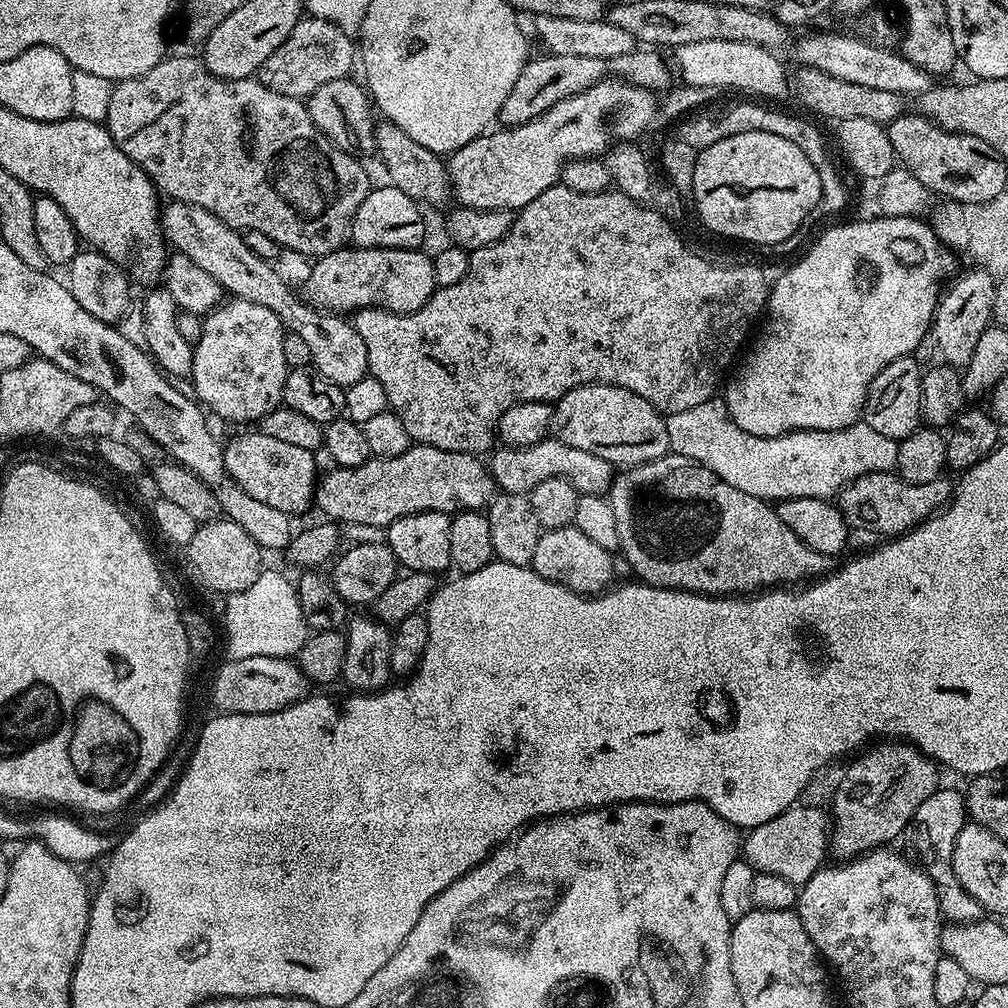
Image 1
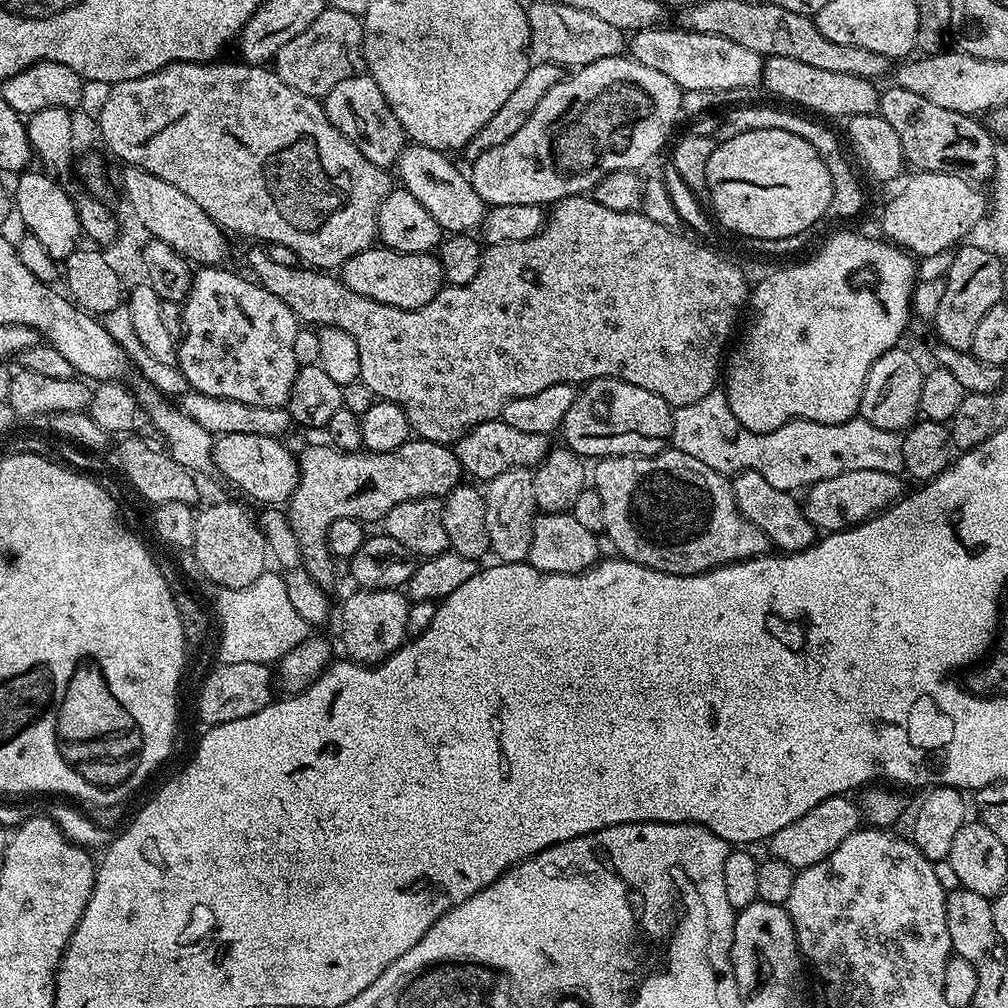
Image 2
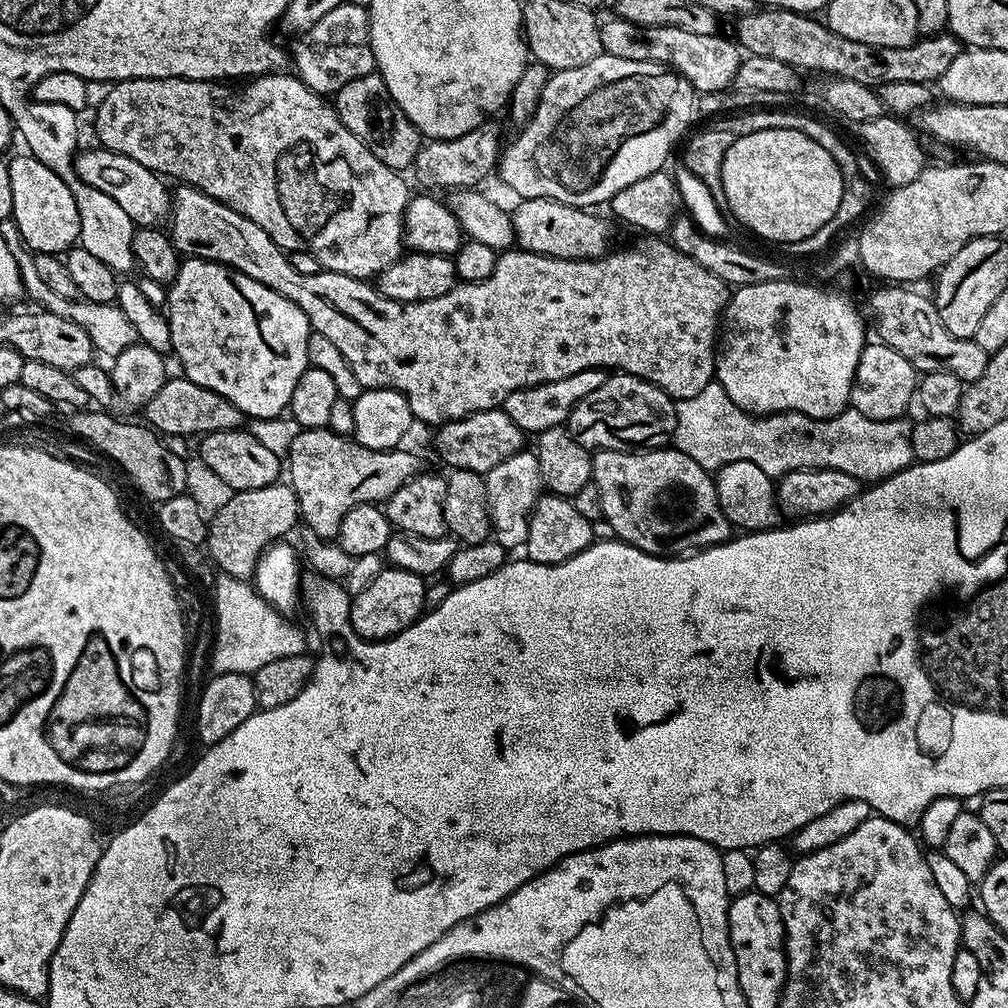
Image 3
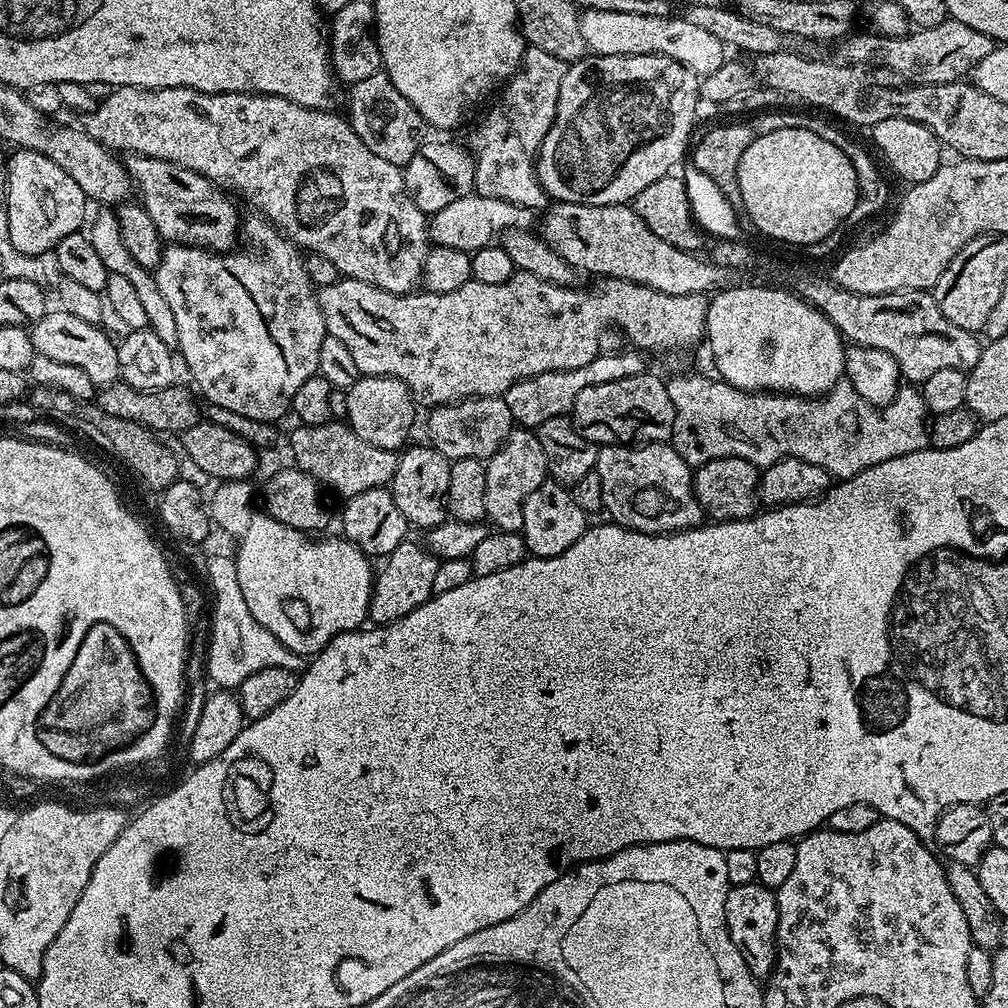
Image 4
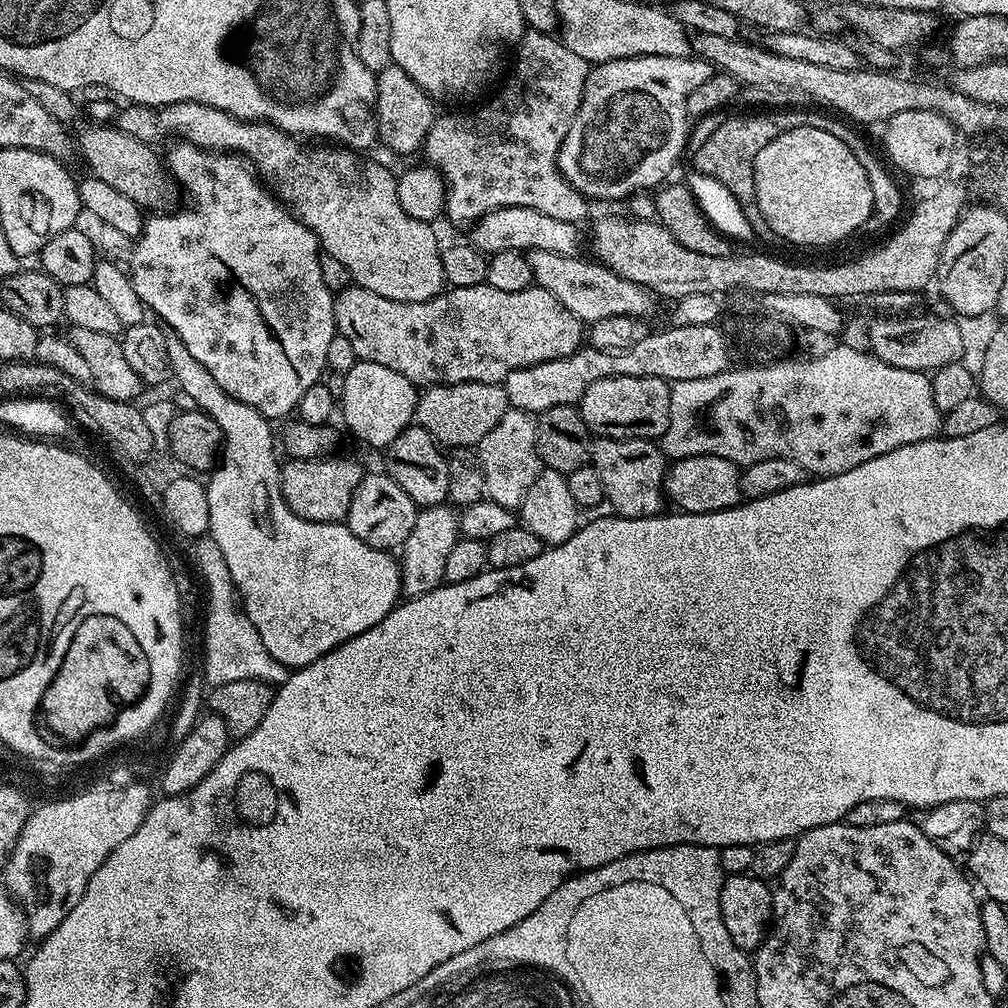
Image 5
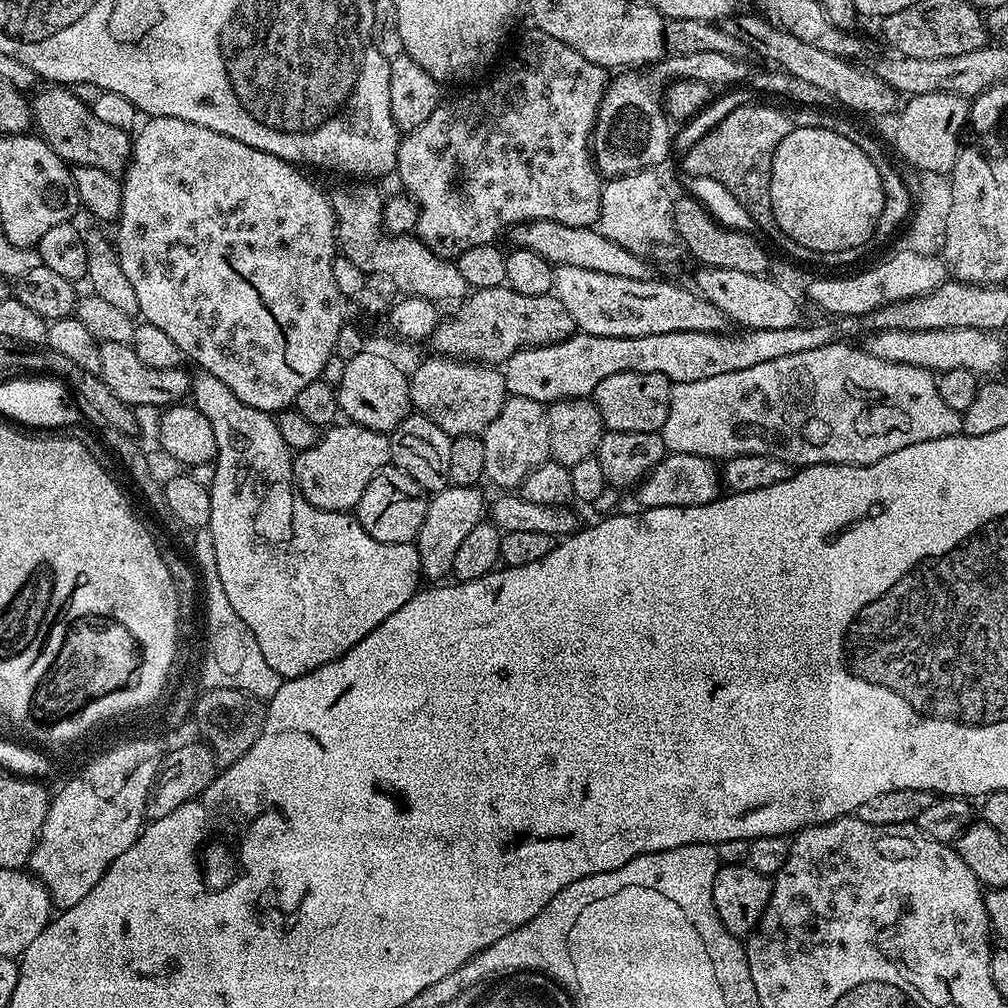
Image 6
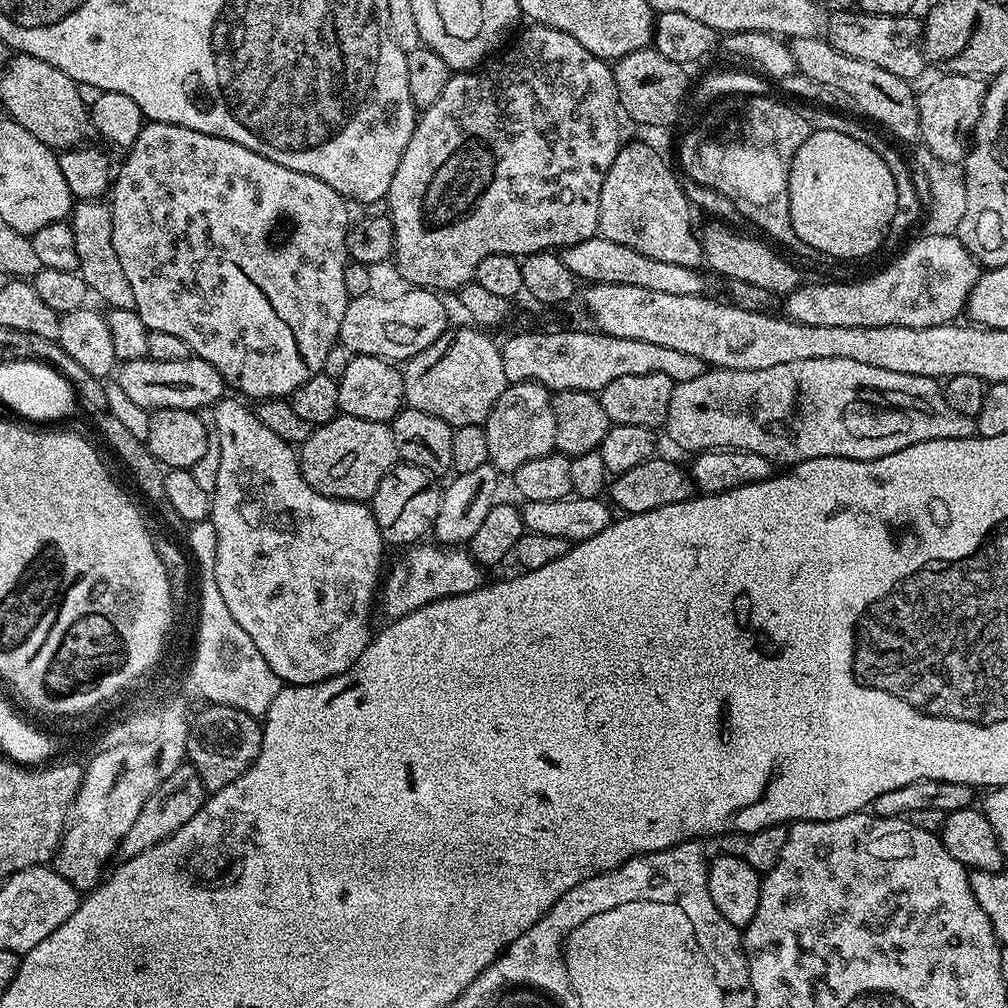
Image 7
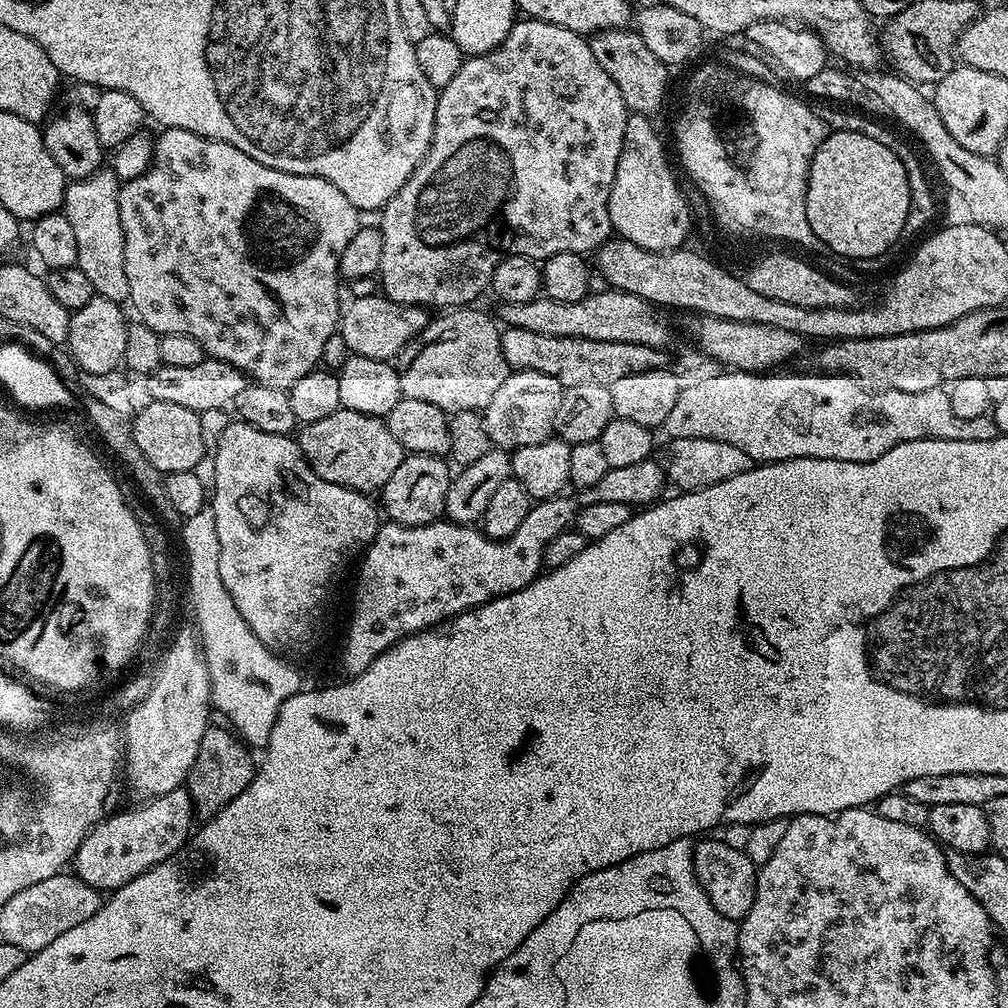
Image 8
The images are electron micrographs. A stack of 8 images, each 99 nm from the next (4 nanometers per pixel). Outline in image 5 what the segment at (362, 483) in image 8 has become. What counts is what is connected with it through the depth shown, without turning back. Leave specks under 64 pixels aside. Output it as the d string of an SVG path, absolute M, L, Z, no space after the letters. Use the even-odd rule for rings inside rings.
M332 454L327 458L314 460L294 460L291 458L283 461L280 470L280 485L282 494L294 510L302 518L310 522L341 523L350 510L350 498L354 498L354 490L358 490L358 482L366 475L363 468L356 460L348 456Z

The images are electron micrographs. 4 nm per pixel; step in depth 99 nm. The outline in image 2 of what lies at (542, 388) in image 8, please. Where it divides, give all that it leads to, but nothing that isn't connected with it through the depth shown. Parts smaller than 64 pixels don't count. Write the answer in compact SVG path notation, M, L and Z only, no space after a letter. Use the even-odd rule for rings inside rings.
M508 468L506 474L487 481L483 489L486 502L486 531L490 533L490 552L501 564L522 564L530 554L538 509L534 502L532 472L527 468Z

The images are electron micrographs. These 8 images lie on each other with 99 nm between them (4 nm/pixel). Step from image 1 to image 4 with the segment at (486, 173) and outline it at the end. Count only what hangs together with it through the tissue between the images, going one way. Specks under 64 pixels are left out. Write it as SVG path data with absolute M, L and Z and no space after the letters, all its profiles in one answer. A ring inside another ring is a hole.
M595 54L585 55L583 59L577 60L576 63L569 63L564 69L564 77L562 78L562 90L558 90L558 110L554 114L554 122L550 126L550 130L546 134L546 138L542 138L542 146L540 154L536 157L536 177L539 178L540 184L544 191L548 193L553 201L562 204L628 204L635 201L638 194L642 194L642 190L646 190L646 186L650 186L650 182L658 182L658 178L669 175L673 171L672 168L680 159L685 159L686 153L690 148L690 140L688 144L688 135L692 132L692 116L697 115L700 98L700 82L701 77L696 76L689 68L682 66L682 62L674 62L674 58L666 58L665 56L597 56Z

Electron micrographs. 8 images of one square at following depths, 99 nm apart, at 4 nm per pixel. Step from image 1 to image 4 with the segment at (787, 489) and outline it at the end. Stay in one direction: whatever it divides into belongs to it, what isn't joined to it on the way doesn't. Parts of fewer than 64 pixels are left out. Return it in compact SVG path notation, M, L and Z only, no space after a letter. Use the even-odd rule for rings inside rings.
M676 376L667 381L676 415L670 443L690 466L708 464L714 458L746 458L748 464L755 464L757 469L763 470L779 460L802 458L802 462L825 468L829 477L849 480L870 466L878 466L878 462L929 447L930 413L924 405L923 395L912 386L901 387L888 405L876 407L864 401L849 382L835 384L823 394L789 394L747 392L709 376Z

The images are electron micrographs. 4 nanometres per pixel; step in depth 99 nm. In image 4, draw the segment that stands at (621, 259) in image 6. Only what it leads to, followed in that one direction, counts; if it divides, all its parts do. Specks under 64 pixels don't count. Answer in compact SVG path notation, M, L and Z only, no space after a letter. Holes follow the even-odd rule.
M469 194L458 198L458 202L450 202L450 206L442 206L442 210L431 213L428 220L428 238L433 245L450 246L454 250L471 254L503 237L507 228L531 229L537 220L537 213L526 206L518 206L514 202L498 198Z

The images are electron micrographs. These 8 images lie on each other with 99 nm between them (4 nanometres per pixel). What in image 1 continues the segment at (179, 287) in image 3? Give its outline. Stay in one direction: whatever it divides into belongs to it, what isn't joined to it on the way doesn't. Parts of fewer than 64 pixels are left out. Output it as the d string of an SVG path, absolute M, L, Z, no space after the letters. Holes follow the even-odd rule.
M228 298L203 317L201 324L204 325L200 328L200 337L195 337L192 350L190 383L196 387L195 399L213 417L233 420L236 424L244 424L247 420L259 422L266 413L281 407L284 383L290 369L282 355L282 338L286 329L278 314L274 314L274 310L266 310L266 306L258 306L258 302Z

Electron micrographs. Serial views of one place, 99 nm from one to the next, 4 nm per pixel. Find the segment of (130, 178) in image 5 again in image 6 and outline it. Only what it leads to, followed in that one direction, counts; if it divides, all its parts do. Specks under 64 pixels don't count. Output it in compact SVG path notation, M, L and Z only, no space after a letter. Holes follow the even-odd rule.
M71 87L42 88L30 100L30 120L40 139L45 140L69 165L94 166L97 170L106 170L106 174L119 177L127 168L132 154L129 133L96 118L89 105L74 98Z

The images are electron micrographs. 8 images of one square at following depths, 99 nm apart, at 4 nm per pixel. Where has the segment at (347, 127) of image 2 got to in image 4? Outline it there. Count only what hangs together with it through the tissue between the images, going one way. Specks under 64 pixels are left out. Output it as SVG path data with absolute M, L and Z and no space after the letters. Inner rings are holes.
M384 71L370 74L370 78L362 78L362 82L351 85L348 96L348 112L346 119L351 124L354 134L378 154L378 158L386 158L391 164L405 165L418 154L418 150L426 142L426 125L422 114L398 94L398 86L390 82Z

